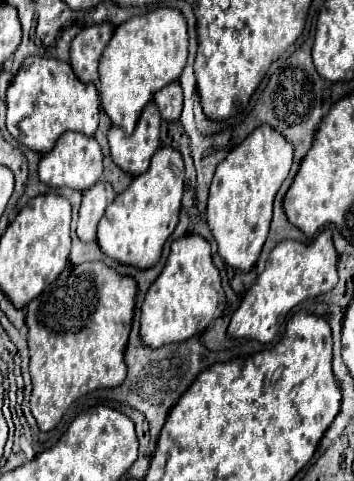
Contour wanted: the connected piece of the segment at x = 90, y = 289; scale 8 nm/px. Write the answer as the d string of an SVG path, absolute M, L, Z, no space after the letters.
M84 262L78 266L68 264L62 274L26 306L26 326L28 326L28 348L30 348L30 378L32 396L30 410L40 426L40 430L52 430L68 406L84 396L86 392L98 388L114 388L126 378L126 364L122 350L126 348L128 334L132 328L136 298L136 280L116 274L102 262Z

